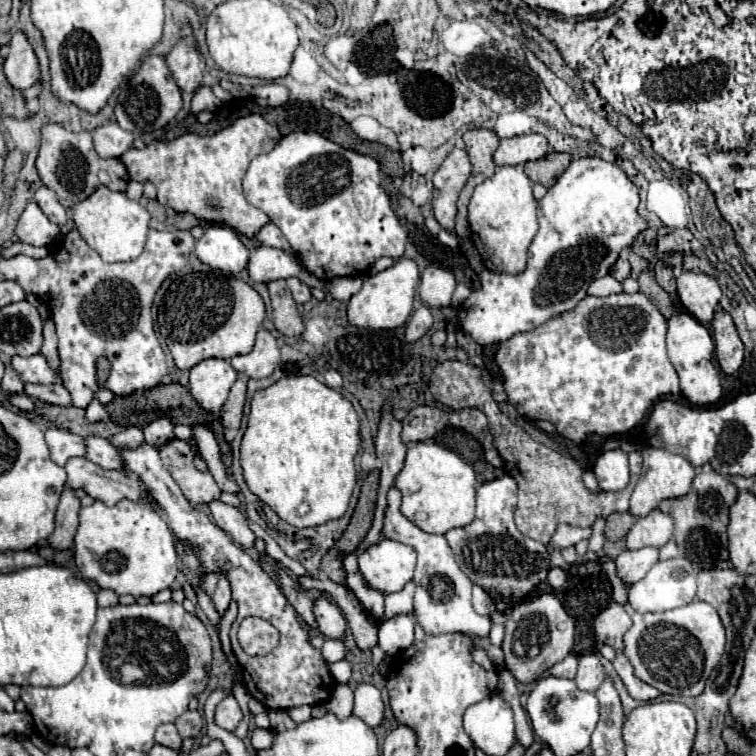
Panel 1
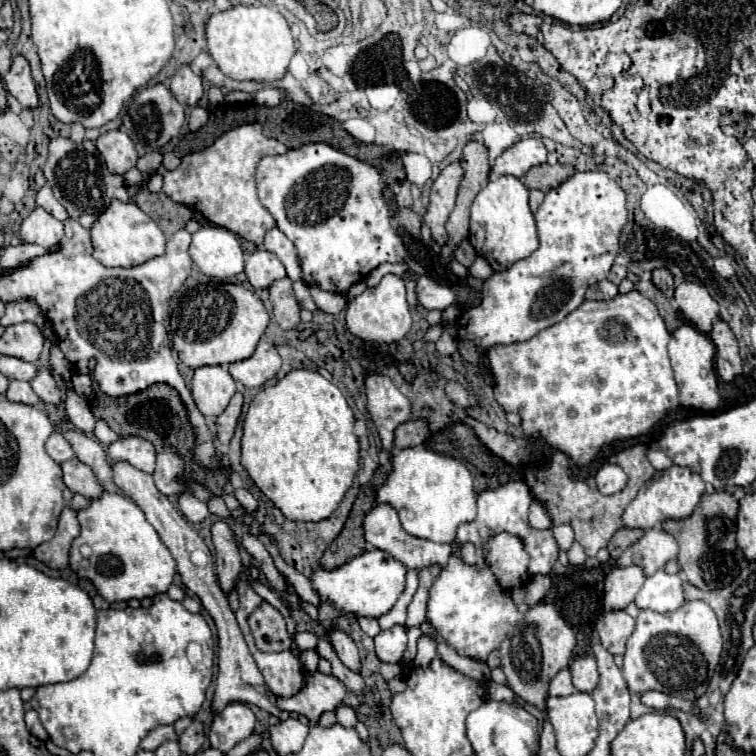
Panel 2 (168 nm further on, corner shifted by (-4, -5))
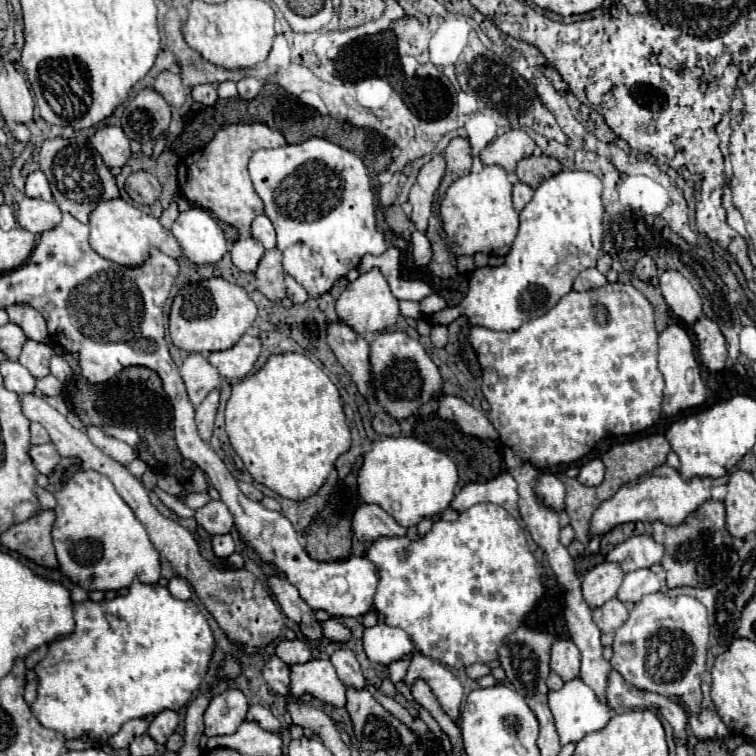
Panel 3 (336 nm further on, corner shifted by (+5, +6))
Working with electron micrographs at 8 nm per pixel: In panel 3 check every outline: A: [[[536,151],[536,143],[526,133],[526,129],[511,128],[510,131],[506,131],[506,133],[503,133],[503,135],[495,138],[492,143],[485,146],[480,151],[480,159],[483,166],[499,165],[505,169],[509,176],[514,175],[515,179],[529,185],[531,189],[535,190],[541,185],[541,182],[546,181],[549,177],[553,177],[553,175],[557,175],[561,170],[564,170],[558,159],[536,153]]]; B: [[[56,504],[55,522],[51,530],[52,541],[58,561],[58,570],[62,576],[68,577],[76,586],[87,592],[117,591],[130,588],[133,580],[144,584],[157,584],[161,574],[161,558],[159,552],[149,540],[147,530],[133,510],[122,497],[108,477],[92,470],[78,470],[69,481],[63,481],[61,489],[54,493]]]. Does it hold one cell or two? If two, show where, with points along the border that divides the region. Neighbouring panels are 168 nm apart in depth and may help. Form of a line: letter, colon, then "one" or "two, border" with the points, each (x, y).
A: two, border (535, 153), (523, 158), (516, 165), (514, 175)
B: one

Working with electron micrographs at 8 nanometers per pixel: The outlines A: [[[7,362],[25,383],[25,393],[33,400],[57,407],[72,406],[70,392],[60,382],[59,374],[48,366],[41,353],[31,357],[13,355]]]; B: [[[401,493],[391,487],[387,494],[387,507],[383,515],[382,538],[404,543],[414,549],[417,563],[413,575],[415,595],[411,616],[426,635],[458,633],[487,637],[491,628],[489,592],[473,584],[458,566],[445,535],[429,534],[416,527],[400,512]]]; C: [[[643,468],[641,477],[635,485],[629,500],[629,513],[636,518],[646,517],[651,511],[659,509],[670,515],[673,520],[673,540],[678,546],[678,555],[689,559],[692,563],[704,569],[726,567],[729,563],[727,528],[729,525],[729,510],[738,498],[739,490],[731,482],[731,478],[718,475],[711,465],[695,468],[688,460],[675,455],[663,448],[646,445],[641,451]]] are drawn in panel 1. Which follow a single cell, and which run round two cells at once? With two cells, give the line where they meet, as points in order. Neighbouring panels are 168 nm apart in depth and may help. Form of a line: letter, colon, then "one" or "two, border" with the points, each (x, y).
A: two, border (59, 381), (48, 384), (25, 383)
B: two, border (473, 584), (471, 586), (471, 606), (479, 614), (488, 615)
C: two, border (697, 468), (689, 490), (680, 498), (666, 498), (657, 508)

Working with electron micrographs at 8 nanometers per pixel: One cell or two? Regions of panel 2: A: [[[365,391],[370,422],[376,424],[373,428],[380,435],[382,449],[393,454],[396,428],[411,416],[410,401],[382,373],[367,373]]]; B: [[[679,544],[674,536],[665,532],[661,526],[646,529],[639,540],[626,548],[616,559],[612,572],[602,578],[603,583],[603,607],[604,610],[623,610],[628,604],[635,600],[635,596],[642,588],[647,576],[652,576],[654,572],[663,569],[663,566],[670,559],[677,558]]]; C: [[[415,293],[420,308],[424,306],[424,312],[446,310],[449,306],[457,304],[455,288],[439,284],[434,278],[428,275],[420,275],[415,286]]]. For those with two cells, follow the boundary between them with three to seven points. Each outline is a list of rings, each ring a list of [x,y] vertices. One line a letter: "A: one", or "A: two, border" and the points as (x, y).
A: one
B: two, border (615, 565), (622, 566), (635, 563), (647, 575)
C: one

